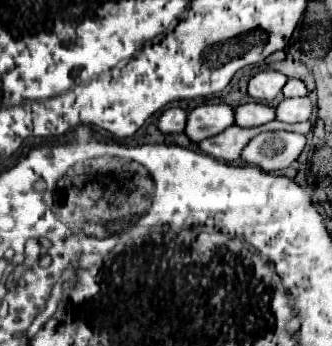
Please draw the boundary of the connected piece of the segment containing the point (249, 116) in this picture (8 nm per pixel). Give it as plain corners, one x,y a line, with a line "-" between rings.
261,102
241,104
235,108
235,124
237,126
261,126
273,120
273,108

